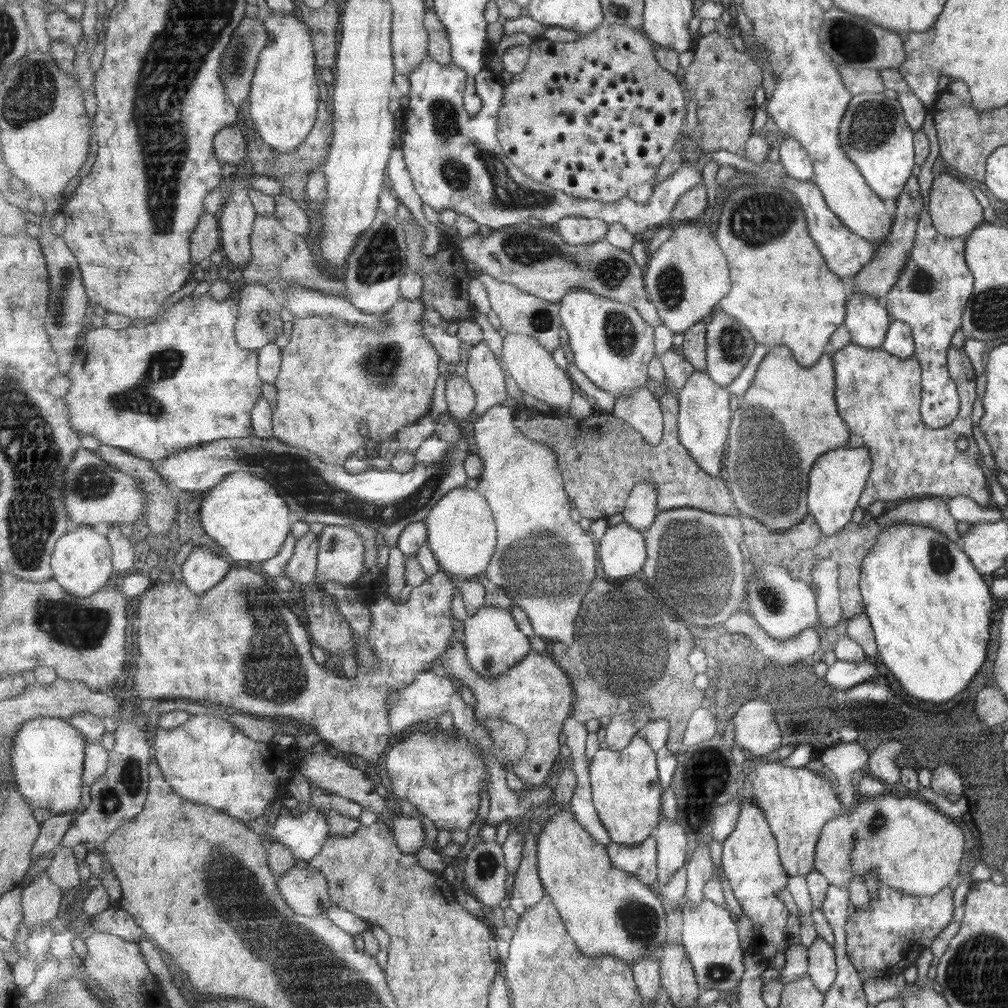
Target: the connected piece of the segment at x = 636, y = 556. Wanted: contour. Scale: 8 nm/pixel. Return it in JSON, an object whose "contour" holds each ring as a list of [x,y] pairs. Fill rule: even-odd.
{"contour":[[[624,521],[607,529],[601,542],[607,576],[642,576],[649,559],[644,530]]]}

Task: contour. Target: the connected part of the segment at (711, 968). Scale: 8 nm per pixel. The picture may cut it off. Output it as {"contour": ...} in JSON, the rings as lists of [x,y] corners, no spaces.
{"contour":[[[704,898],[699,903],[698,909],[693,905],[682,906],[683,917],[683,941],[690,953],[690,960],[696,968],[698,985],[700,990],[714,988],[720,992],[728,992],[740,986],[745,972],[744,950],[740,948],[736,922],[730,918],[728,910],[724,906],[714,904],[712,900]]]}

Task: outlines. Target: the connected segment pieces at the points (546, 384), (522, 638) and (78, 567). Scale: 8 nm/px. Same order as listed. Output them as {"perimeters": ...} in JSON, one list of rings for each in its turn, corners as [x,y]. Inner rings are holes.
{"perimeters":[[[[509,334],[505,337],[504,367],[510,371],[522,391],[546,402],[549,406],[568,408],[574,402],[576,385],[570,374],[557,364],[554,353],[538,338],[526,334]]],[[[486,604],[478,614],[468,617],[466,630],[465,643],[469,650],[470,663],[486,677],[498,677],[502,673],[510,672],[512,667],[533,652],[529,636],[522,632],[521,625],[511,609]]],[[[80,525],[70,536],[58,542],[58,552],[54,552],[55,578],[74,596],[88,598],[97,595],[108,586],[114,576],[114,550],[108,536],[98,534],[90,525]]]]}

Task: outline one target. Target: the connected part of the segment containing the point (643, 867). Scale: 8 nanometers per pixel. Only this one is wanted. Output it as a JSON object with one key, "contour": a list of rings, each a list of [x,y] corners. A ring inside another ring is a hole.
{"contour":[[[656,834],[638,845],[624,845],[613,842],[609,854],[617,868],[632,872],[645,884],[652,885],[659,881],[659,843]]]}

